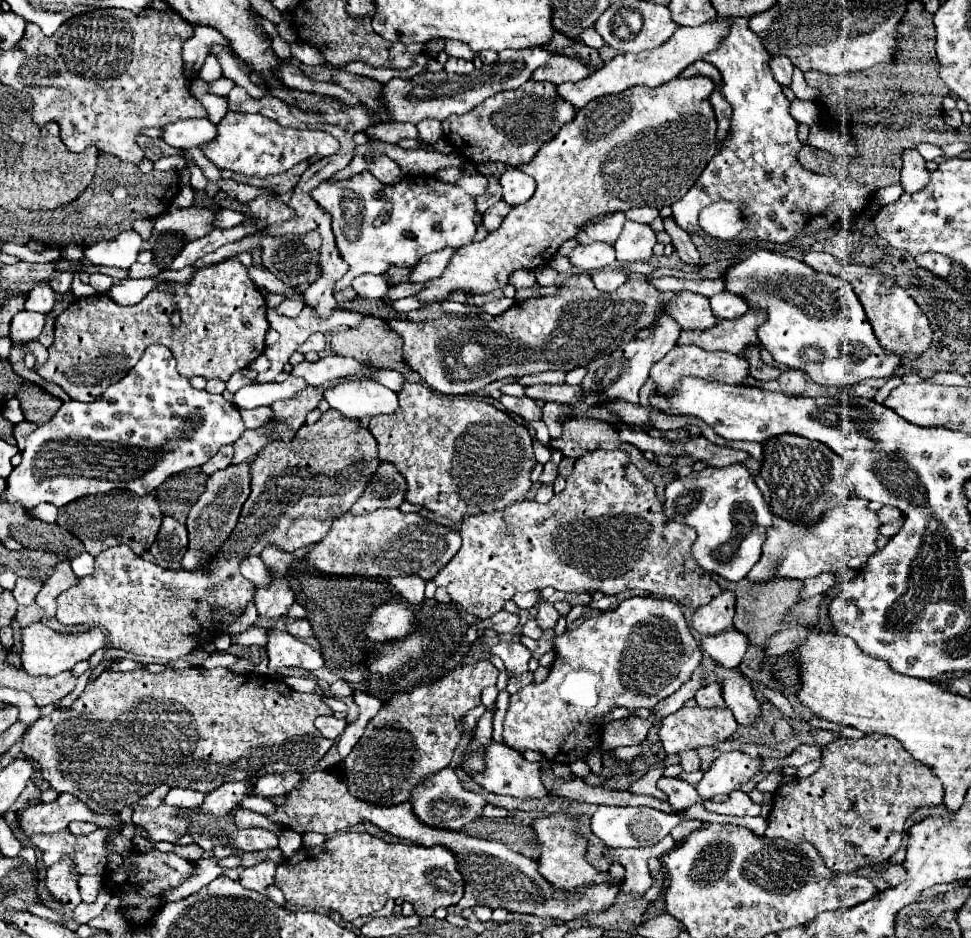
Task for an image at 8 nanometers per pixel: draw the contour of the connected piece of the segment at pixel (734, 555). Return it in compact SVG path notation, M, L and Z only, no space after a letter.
M743 464L705 468L703 472L707 474L707 478L711 478L711 482L705 484L707 488L697 486L695 474L687 478L675 478L665 488L663 512L669 520L677 520L697 530L697 540L691 552L703 570L715 572L731 582L739 582L759 562L761 544L765 540L765 532L769 530L773 514L765 504L753 476Z

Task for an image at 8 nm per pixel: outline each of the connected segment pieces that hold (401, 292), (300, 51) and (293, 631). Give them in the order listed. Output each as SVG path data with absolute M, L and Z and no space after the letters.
M402 283L394 287L390 287L384 301L389 303L401 298L413 296L421 290L421 288L424 288L425 284L426 283Z
M294 42L289 44L292 55L308 66L324 64L321 53L310 44Z
M299 618L299 620L293 620L287 624L287 632L291 636L297 636L297 638L307 638L307 636L313 636L311 632L311 624L307 618Z

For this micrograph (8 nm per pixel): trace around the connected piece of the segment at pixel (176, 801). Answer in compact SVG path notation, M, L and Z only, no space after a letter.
M171 788L169 794L163 798L163 804L169 806L179 806L179 808L193 808L203 802L205 794L193 792L193 790L183 790L183 788Z

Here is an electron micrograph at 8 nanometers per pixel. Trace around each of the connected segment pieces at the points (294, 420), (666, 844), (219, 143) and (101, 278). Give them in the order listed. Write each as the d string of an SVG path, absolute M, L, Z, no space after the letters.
M327 382L319 388L307 388L303 390L297 398L293 400L281 400L281 402L275 402L271 406L273 410L273 420L269 420L269 426L273 424L285 424L287 428L293 428L293 432L297 432L303 422L305 422L305 416L309 410L315 410L317 404L323 400L323 392L325 388L329 388L331 384L335 382Z
M665 836L655 846L649 846L649 848L607 850L605 856L621 862L625 866L625 882L621 884L621 894L643 896L653 884L653 878L647 868L647 860L651 856L663 856L665 852L669 852L673 848L673 844L677 844L677 842L671 836Z
M227 112L217 128L219 128L217 138L201 146L203 154L219 168L229 168L245 176L259 176L259 178L277 176L291 170L295 164L303 162L309 156L335 154L340 148L339 142L330 134L316 130L283 128L261 114Z
M92 273L90 275L90 285L97 293L102 294L111 288L113 285L113 279L112 277L102 273Z

